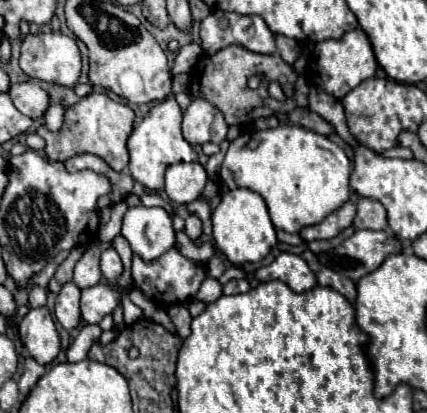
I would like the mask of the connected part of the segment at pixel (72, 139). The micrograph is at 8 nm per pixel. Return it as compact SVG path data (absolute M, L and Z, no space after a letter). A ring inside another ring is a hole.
M93 92L65 110L63 126L57 132L47 130L47 126L43 124L37 128L37 134L45 140L45 154L51 160L65 162L77 154L95 154L105 158L113 170L121 172L129 164L127 138L133 130L133 120L135 114L127 104L113 102L107 94Z

